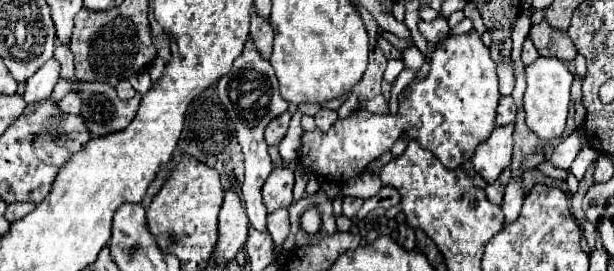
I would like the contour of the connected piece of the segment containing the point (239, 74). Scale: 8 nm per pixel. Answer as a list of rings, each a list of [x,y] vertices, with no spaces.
[[[252,39],[246,41],[244,51],[234,61],[230,73],[226,73],[226,75],[222,75],[218,79],[216,93],[218,93],[220,101],[224,103],[226,111],[230,111],[230,117],[232,117],[232,121],[236,125],[238,143],[242,145],[244,165],[246,165],[246,175],[244,175],[244,183],[242,183],[242,197],[244,197],[246,213],[250,217],[250,225],[256,231],[266,231],[268,211],[266,211],[266,207],[262,203],[262,185],[264,185],[266,177],[272,173],[274,165],[272,165],[272,159],[268,155],[268,145],[264,141],[264,127],[266,127],[266,123],[270,123],[270,119],[278,117],[280,113],[284,113],[288,109],[288,101],[284,101],[280,97],[278,81],[274,77],[274,69],[260,55],[260,51],[256,49]]]

